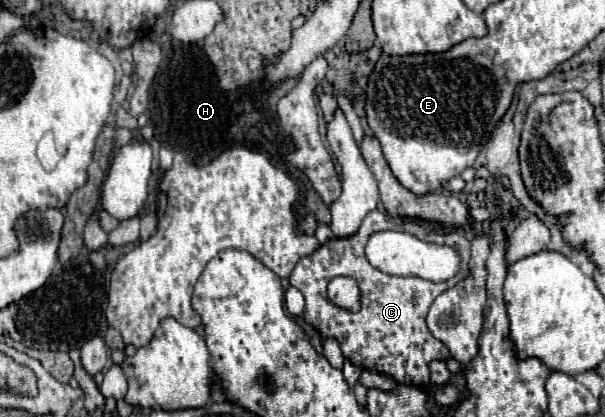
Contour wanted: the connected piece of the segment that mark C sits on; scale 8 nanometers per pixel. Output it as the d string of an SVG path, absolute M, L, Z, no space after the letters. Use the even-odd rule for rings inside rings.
M371 211L359 231L351 237L335 237L323 243L311 255L305 255L293 269L289 281L295 289L299 289L305 297L305 311L303 319L321 335L321 339L335 339L347 361L351 361L359 369L373 369L379 373L391 375L401 385L415 385L425 391L431 389L429 381L429 363L433 359L447 361L451 359L449 349L431 335L425 325L425 315L437 295L451 289L455 283L469 277L469 257L471 257L471 243L465 237L461 227L447 227L433 221L423 219L409 219L403 221L401 217L389 217L381 211ZM391 227L423 227L429 229L429 241L457 245L461 253L461 269L455 277L445 283L431 283L419 277L395 277L375 269L365 257L365 243L367 239L383 229ZM333 277L353 277L361 291L361 311L353 313L349 309L337 307L333 301L327 299L327 283Z

